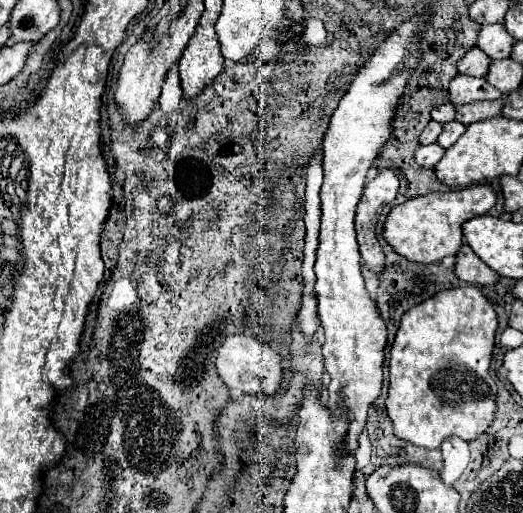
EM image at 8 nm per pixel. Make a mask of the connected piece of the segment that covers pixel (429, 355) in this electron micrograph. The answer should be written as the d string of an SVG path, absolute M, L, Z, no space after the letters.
M475 286L441 290L435 296L407 310L397 330L389 358L389 396L387 416L393 422L395 436L423 448L439 448L449 436L459 436L467 442L477 440L493 422L497 386L489 376L491 352L495 344L497 314L489 300Z

